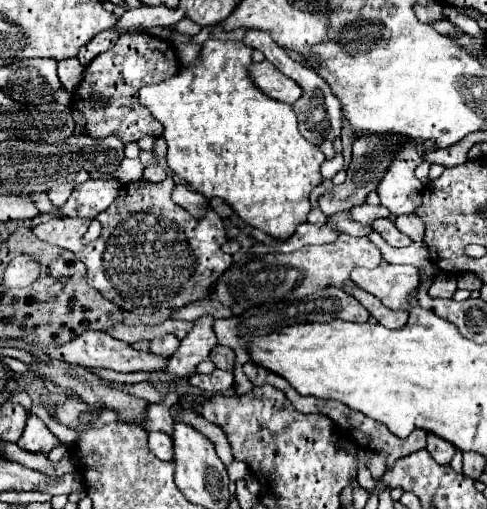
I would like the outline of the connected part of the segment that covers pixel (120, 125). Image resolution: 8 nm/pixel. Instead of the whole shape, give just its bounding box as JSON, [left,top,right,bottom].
[74,32,180,144]

